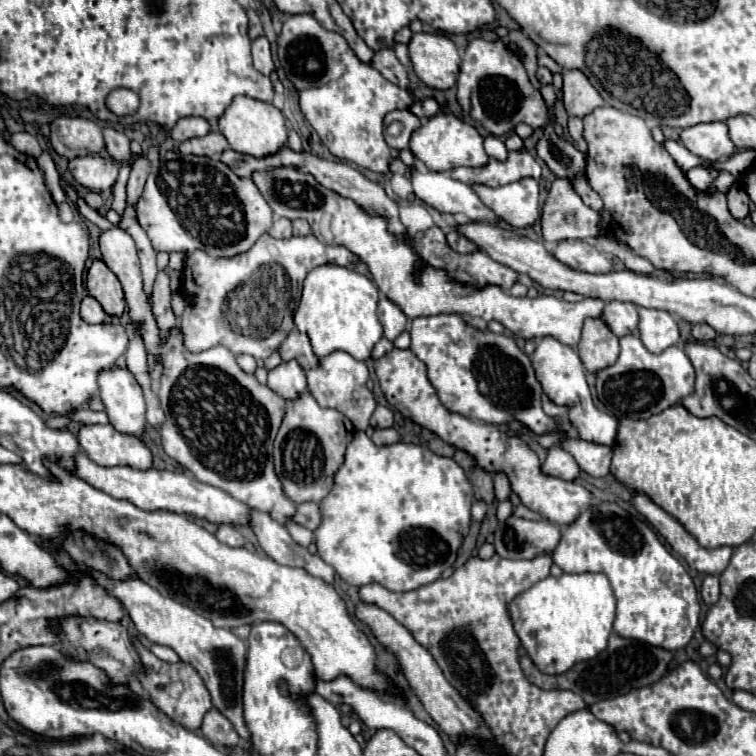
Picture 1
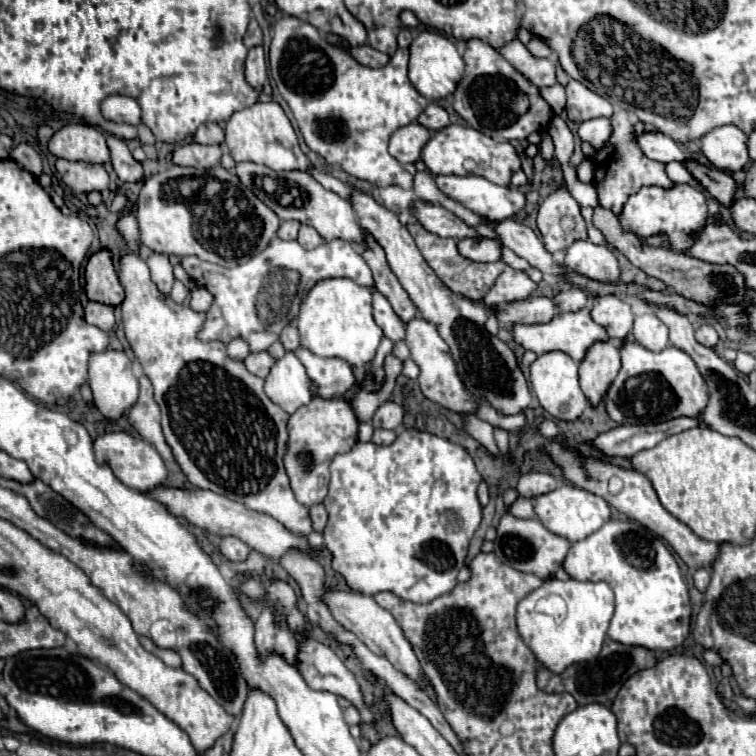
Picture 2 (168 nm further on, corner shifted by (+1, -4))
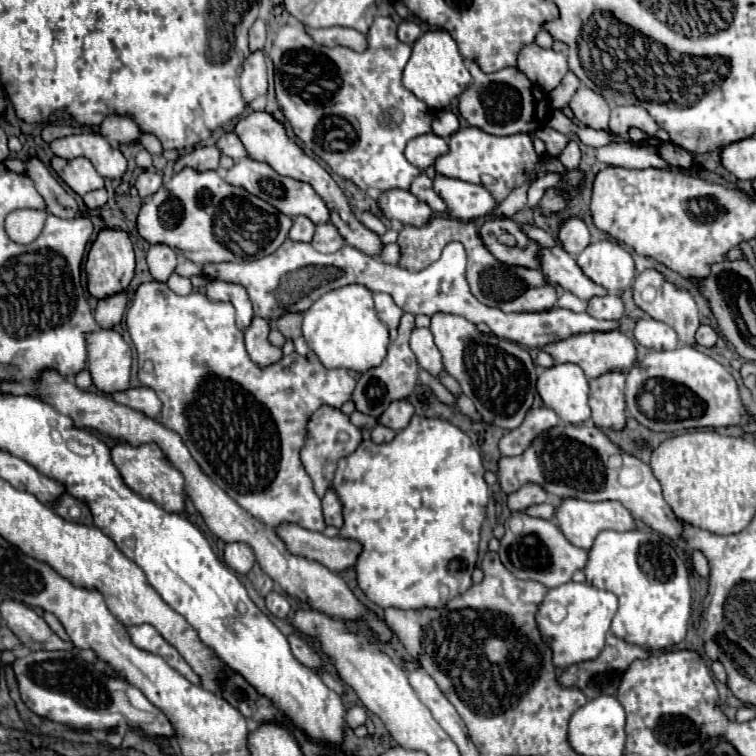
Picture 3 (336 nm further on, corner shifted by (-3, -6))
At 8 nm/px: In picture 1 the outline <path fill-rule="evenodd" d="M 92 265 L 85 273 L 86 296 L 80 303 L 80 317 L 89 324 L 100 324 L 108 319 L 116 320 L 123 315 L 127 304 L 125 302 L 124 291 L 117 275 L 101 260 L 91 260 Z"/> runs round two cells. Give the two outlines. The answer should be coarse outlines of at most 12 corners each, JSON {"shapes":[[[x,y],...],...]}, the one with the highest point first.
{"shapes":[[[91,260],[86,292],[109,319],[128,307],[121,282],[103,261]],[[88,293],[80,303],[80,317],[89,324],[109,319]]]}

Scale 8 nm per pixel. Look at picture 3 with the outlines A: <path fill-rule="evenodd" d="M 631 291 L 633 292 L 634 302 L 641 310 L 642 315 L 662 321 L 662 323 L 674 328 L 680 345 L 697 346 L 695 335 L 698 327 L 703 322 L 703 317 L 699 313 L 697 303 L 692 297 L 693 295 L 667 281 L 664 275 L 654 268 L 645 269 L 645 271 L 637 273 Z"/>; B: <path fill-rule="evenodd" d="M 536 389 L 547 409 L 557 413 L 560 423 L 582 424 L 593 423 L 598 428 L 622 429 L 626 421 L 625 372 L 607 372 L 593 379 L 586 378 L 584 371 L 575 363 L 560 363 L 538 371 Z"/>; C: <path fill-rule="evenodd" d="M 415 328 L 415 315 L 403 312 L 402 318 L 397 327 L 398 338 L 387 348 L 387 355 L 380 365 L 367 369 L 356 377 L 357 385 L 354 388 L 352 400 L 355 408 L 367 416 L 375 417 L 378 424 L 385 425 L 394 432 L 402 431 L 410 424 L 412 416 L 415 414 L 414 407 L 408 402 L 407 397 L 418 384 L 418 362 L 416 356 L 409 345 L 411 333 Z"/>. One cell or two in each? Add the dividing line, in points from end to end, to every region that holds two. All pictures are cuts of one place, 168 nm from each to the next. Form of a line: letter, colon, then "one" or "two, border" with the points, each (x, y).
A: one
B: two, border (589, 379), (587, 403), (590, 409), (590, 422)
C: two, border (406, 399), (394, 400), (381, 413), (378, 419)

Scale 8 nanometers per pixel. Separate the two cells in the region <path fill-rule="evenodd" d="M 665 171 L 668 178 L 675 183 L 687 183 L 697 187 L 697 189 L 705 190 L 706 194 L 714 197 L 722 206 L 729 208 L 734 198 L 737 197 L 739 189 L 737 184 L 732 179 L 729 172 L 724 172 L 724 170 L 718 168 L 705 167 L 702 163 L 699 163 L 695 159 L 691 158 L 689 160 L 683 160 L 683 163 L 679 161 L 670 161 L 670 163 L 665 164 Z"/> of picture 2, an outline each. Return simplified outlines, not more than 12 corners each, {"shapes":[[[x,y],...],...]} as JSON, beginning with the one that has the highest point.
{"shapes":[[[683,160],[691,178],[729,208],[739,189],[729,172]],[[679,161],[665,164],[668,178],[675,183],[687,183],[703,190]]]}

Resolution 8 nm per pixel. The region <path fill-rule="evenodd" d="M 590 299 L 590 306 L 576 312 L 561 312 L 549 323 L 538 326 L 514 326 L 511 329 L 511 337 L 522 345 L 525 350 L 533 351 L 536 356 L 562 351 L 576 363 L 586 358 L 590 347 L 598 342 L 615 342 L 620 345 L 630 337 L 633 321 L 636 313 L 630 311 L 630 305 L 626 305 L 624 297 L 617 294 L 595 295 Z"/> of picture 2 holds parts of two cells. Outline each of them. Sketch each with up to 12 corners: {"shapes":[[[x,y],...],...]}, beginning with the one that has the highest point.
{"shapes":[[[595,295],[590,315],[611,342],[630,337],[636,313],[624,297]],[[589,307],[546,324],[514,326],[511,337],[536,356],[562,351],[578,364],[611,342]]]}

